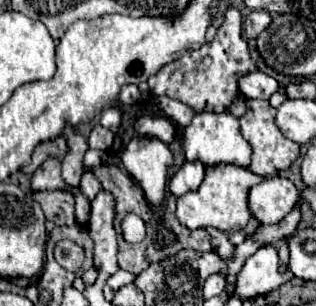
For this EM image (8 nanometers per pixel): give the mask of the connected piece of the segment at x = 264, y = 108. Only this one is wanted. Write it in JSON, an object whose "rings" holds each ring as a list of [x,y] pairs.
{"rings":[[[248,100],[248,114],[244,118],[240,118],[240,128],[242,128],[242,134],[244,138],[250,142],[254,154],[252,154],[252,164],[250,164],[250,170],[258,176],[274,176],[276,172],[280,170],[286,170],[294,160],[296,156],[300,154],[300,146],[288,138],[284,138],[284,134],[280,134],[280,130],[276,128],[274,124],[274,114],[276,110],[268,104],[268,100],[260,102],[260,100]]]}

